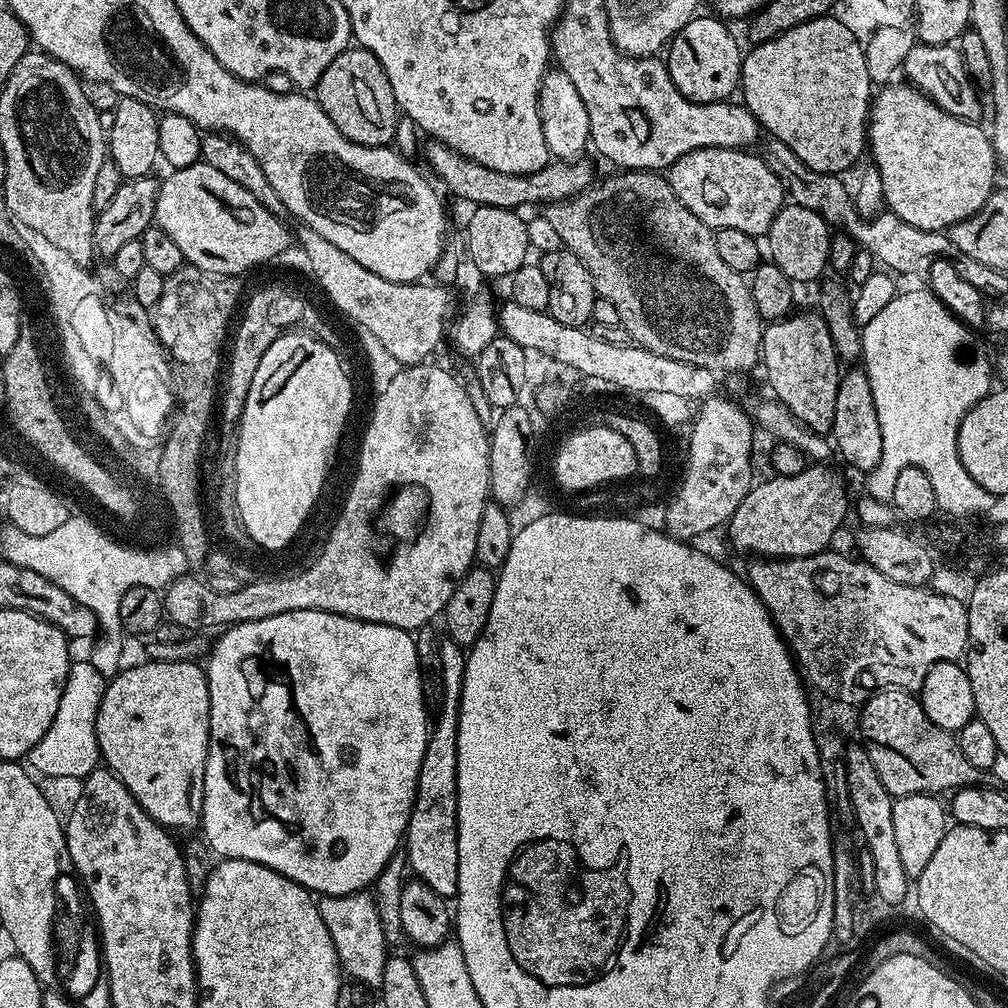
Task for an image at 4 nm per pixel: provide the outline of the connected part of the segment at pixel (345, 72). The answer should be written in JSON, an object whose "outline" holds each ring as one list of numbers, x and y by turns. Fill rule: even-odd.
{"outline":[[349,46,344,49,326,70,322,70,322,78,318,78,314,89,314,99,322,106,326,118,342,130,350,142,361,144,367,148,383,148,391,145,396,138,396,122,398,119,398,105,394,98,394,90,390,90,390,78,386,78,386,70,382,70,382,62,370,54,370,50,359,46]]}

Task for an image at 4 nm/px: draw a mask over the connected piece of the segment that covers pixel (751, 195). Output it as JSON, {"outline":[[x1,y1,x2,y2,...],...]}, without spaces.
{"outline":[[696,148,672,164,666,179,682,206,708,228,742,230,764,238,770,222,774,222,778,210,786,203,786,189,774,170,759,155,752,154,738,148]]}

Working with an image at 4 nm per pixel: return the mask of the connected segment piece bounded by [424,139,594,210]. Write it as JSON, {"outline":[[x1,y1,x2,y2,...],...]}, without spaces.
{"outline":[[429,139,427,143,428,145,424,148,424,160,428,163,429,168,427,168,427,171,433,177,436,175,458,199,469,200,469,205,472,206,498,206,499,208,511,208,513,210,524,210,527,204,547,206,549,204,557,204,559,200,571,200,573,196,587,192,594,183,592,168,587,164,587,159,584,158,577,158,571,162,553,159,542,170,531,172,530,174,502,174,502,170,490,170,490,166,482,166,478,162,458,154,452,148,447,148,440,140]]}

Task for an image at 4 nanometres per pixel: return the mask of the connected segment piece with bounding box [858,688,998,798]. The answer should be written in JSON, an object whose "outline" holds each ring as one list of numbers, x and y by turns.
{"outline":[[884,688,872,695,861,707,858,730,870,744,869,756,878,778,893,798,918,793,936,796,957,788,997,785,998,781,989,769,974,767,963,757,953,733,930,722,915,695,896,688]]}

